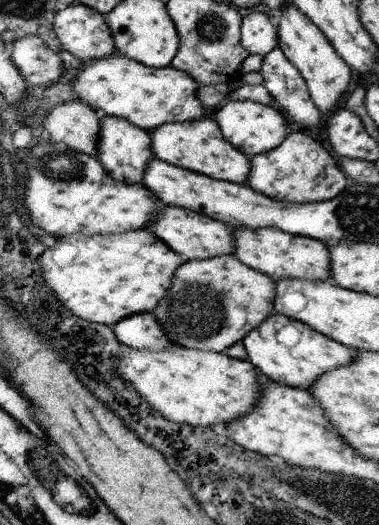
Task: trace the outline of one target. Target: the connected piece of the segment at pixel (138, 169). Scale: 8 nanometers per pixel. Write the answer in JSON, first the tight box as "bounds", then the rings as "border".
{"bounds":[98,116,155,184],"border":[[[102,116],[102,130],[98,141],[98,160],[102,168],[110,174],[116,182],[126,184],[140,183],[146,170],[147,162],[150,162],[155,155],[152,152],[150,143],[150,131],[142,130],[128,122],[126,118],[116,118],[116,116]]]}

